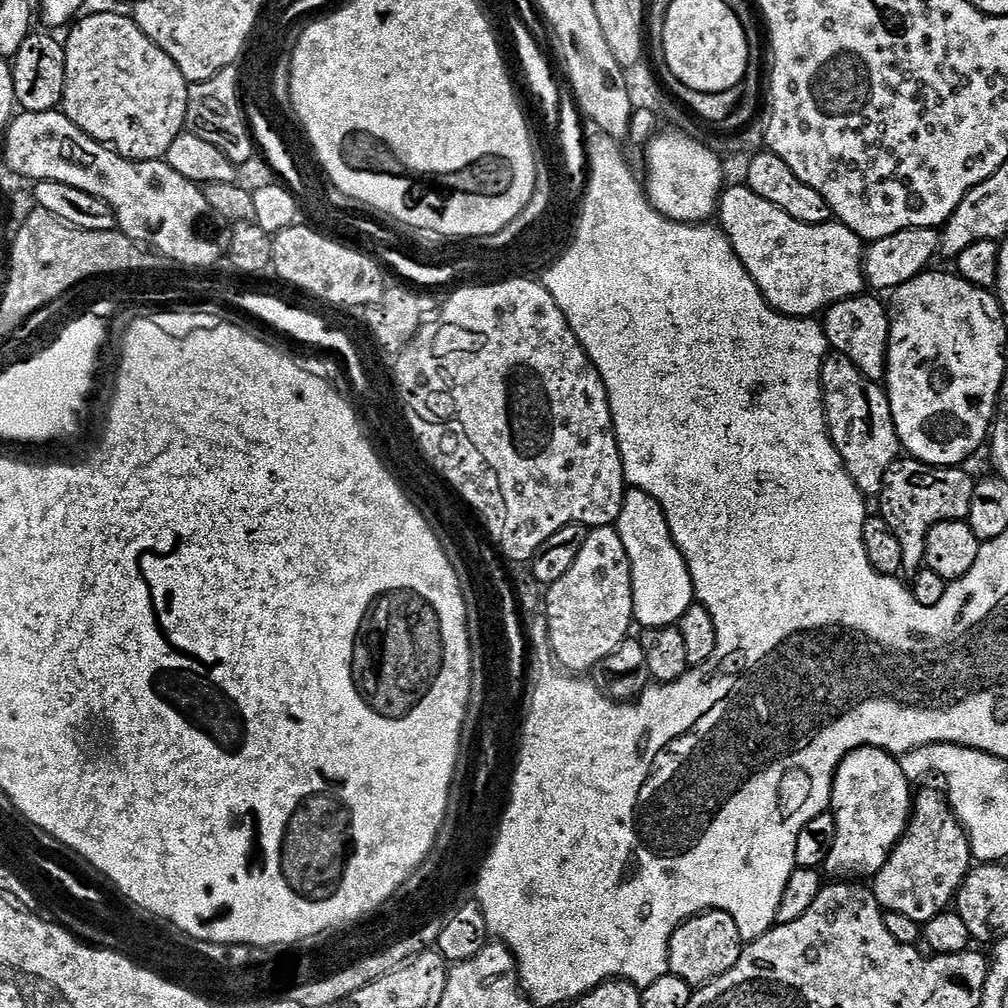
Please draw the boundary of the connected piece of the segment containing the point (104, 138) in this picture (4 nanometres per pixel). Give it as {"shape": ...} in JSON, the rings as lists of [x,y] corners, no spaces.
{"shape":[[[120,12],[84,14],[71,25],[72,33],[64,44],[68,65],[62,111],[90,138],[108,145],[119,156],[128,160],[163,160],[170,146],[174,146],[174,138],[185,131],[189,82],[182,70],[174,66],[170,54],[150,42],[131,15],[124,15]]]}

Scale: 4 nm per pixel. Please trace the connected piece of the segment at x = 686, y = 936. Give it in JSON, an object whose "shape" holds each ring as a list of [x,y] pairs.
{"shape":[[[715,910],[701,912],[699,916],[694,916],[691,920],[685,920],[672,936],[672,941],[668,943],[668,970],[671,975],[682,978],[690,985],[703,986],[730,971],[738,962],[741,954],[744,953],[745,947],[746,941],[741,938],[738,926],[730,914]]]}

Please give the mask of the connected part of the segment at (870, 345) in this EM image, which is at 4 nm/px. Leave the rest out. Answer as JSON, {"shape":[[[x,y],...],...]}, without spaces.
{"shape":[[[872,294],[851,296],[832,305],[823,313],[824,334],[832,352],[841,352],[866,378],[883,381],[888,374],[888,339],[890,338],[889,309],[885,301]]]}

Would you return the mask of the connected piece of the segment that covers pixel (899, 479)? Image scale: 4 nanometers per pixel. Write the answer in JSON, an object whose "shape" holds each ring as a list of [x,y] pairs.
{"shape":[[[898,458],[886,470],[882,490],[878,497],[879,515],[890,526],[894,538],[902,545],[904,572],[915,573],[923,565],[926,554],[926,538],[938,522],[947,520],[967,521],[970,502],[974,498],[976,480],[964,473],[963,467],[939,468],[924,464],[921,460]]]}

